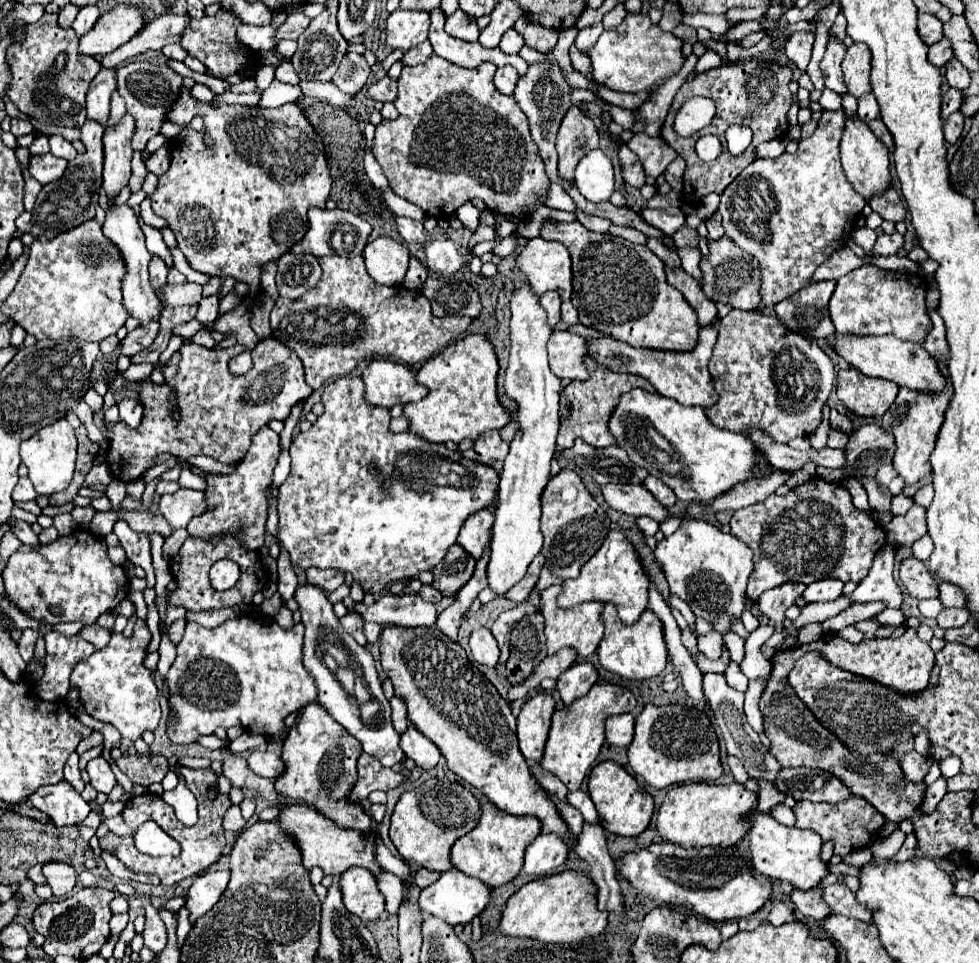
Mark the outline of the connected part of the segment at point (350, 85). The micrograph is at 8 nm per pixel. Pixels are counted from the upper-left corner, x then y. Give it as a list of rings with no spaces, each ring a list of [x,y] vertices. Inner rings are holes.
[[[347,53],[343,57],[335,77],[331,79],[331,83],[335,83],[347,95],[357,95],[363,89],[363,85],[367,83],[369,73],[371,73],[371,67],[363,59],[363,55]]]

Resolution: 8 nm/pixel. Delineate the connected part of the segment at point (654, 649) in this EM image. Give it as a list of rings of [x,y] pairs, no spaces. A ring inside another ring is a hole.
[[[605,603],[603,621],[605,621],[605,637],[597,653],[599,653],[599,663],[607,671],[623,679],[651,679],[665,669],[667,645],[663,639],[663,623],[651,609],[647,609],[635,625],[623,625],[615,613],[615,605]]]

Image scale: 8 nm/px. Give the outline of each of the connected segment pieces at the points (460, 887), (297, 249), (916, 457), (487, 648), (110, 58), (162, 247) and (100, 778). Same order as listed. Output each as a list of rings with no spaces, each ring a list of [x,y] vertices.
[[[455,867],[441,873],[441,877],[433,885],[429,885],[427,889],[421,889],[421,897],[419,897],[419,905],[423,907],[425,913],[437,915],[443,921],[447,921],[449,925],[469,923],[473,917],[477,917],[485,909],[487,903],[489,903],[489,887],[475,877],[463,875]]]
[[[311,207],[309,213],[309,229],[305,233],[305,237],[295,245],[291,247],[289,253],[311,253],[315,257],[325,257],[325,255],[341,255],[341,257],[355,257],[355,255],[361,255],[363,249],[365,249],[365,243],[367,243],[367,237],[371,233],[371,225],[345,211],[345,209],[319,209],[319,207]]]
[[[947,383],[943,393],[915,393],[913,389],[899,389],[897,399],[889,407],[889,411],[883,415],[883,427],[891,429],[895,435],[897,451],[893,457],[893,467],[897,473],[905,479],[907,485],[917,483],[925,475],[931,475],[931,463],[929,455],[935,449],[935,439],[939,433],[939,427],[943,425],[945,409],[949,405],[949,399],[953,395],[953,385]]]
[[[481,627],[481,629],[473,631],[473,635],[469,639],[469,647],[471,647],[471,653],[473,653],[477,663],[487,665],[487,667],[495,667],[497,665],[497,661],[499,661],[499,647],[497,647],[497,641],[491,635],[489,629]]]
[[[165,13],[161,17],[151,19],[131,41],[121,45],[113,53],[103,55],[101,67],[115,69],[117,65],[127,61],[129,57],[141,55],[149,49],[153,49],[153,51],[161,49],[167,43],[179,43],[187,21],[189,21],[189,15],[173,15],[173,13]]]
[[[143,225],[141,228],[145,235],[145,244],[148,251],[153,255],[161,257],[169,268],[173,267],[170,250],[165,244],[161,232],[149,225]]]
[[[103,757],[91,759],[87,763],[87,773],[89,773],[89,783],[93,785],[95,791],[99,793],[111,793],[111,789],[115,787],[115,775],[109,767],[109,763]]]

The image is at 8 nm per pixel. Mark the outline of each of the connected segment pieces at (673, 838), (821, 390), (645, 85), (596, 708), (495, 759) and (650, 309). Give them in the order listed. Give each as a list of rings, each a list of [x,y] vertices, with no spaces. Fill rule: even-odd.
[[[683,783],[669,789],[657,817],[659,835],[681,847],[731,847],[739,843],[749,823],[745,819],[751,815],[751,809],[757,805],[757,795],[741,783],[729,785],[709,785],[709,783]]]
[[[733,309],[727,317],[721,319],[719,339],[709,361],[709,373],[719,393],[717,405],[707,409],[711,423],[735,433],[755,425],[775,435],[777,443],[787,443],[799,435],[811,435],[819,427],[823,419],[823,405],[835,381],[831,359],[813,341],[801,337],[799,333],[787,331],[775,317],[763,317],[755,311],[743,313],[739,309]]]
[[[627,15],[617,27],[605,29],[597,43],[587,51],[591,59],[593,79],[613,91],[621,93],[637,93],[649,91],[651,85],[669,79],[683,65],[681,55],[681,39],[673,33],[665,33],[661,27],[651,25],[647,15]]]
[[[607,681],[595,683],[587,695],[583,695],[581,699],[575,699],[571,705],[565,705],[563,709],[555,711],[541,765],[549,773],[557,775],[567,785],[569,791],[577,791],[603,745],[605,719],[611,715],[631,713],[635,707],[637,707],[637,699],[631,693],[631,689],[613,685]]]
[[[387,625],[381,631],[381,665],[395,685],[395,695],[407,703],[409,721],[429,737],[447,759],[447,767],[479,789],[493,805],[513,815],[533,815],[541,821],[543,833],[567,837],[573,847],[573,835],[547,799],[529,771],[517,745],[515,717],[509,703],[497,693],[487,677],[467,659],[463,647],[451,641],[435,627],[403,629]]]
[[[579,221],[545,223],[543,239],[563,243],[573,259],[573,299],[579,311],[579,323],[605,335],[625,341],[633,347],[659,351],[691,351],[699,339],[695,311],[683,301],[683,295],[667,285],[663,263],[647,245],[635,245],[621,237],[595,233]]]

